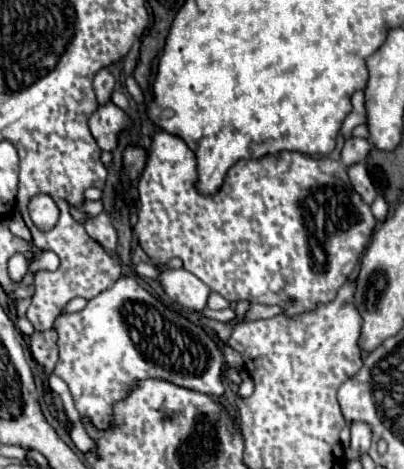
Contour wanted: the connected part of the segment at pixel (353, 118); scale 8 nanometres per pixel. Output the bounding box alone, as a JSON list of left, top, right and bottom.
[341,91,367,137]

